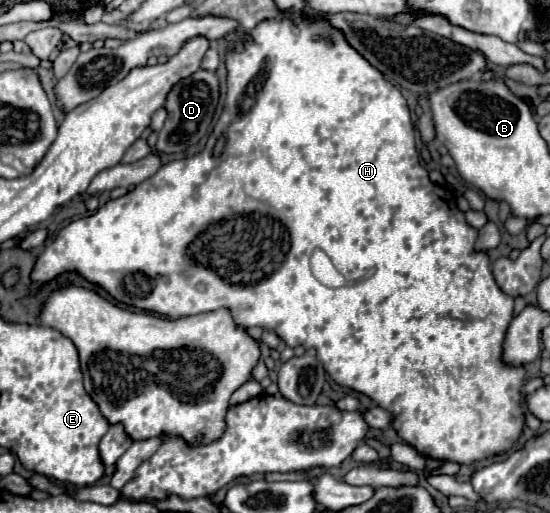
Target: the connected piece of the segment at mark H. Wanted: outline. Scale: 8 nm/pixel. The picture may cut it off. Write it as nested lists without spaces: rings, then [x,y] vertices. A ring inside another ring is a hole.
[[[298,16],[282,20],[264,20],[250,34],[256,42],[246,42],[242,52],[226,56],[226,104],[220,120],[216,122],[206,142],[206,148],[192,158],[172,160],[164,164],[154,174],[154,180],[150,178],[148,182],[142,182],[128,194],[108,200],[104,206],[98,208],[98,212],[86,218],[72,220],[68,226],[64,226],[38,256],[30,272],[30,294],[36,296],[48,282],[56,280],[60,274],[74,272],[90,284],[104,288],[112,298],[122,304],[146,308],[168,318],[184,318],[212,312],[218,308],[230,308],[236,322],[244,328],[262,326],[266,330],[274,330],[286,342],[286,346],[304,346],[306,350],[316,348],[318,360],[324,364],[330,378],[340,386],[366,394],[368,398],[378,402],[378,406],[388,410],[394,416],[392,428],[424,458],[474,464],[484,458],[492,458],[512,450],[522,438],[526,426],[524,416],[528,412],[522,394],[526,368],[506,364],[502,358],[506,328],[514,316],[514,298],[504,294],[500,286],[496,286],[488,254],[474,250],[478,230],[464,220],[464,212],[460,212],[460,208],[456,206],[454,194],[448,188],[430,182],[428,170],[420,164],[414,126],[404,96],[370,62],[366,62],[352,46],[348,46],[340,30],[332,28],[324,20],[300,20]],[[314,250],[326,252],[334,262],[336,270],[350,284],[340,288],[328,288],[320,284],[310,268],[310,258]],[[184,272],[188,272],[190,276],[186,278]]]

